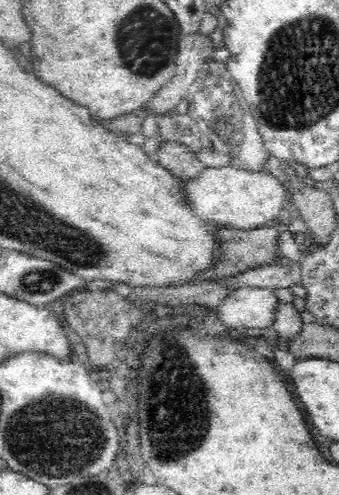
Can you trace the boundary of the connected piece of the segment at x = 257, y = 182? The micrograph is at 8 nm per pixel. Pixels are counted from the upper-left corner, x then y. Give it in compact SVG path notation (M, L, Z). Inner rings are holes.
M242 165L208 167L198 180L186 184L200 215L218 221L223 227L242 230L272 227L290 204L287 185L268 169L245 169Z

